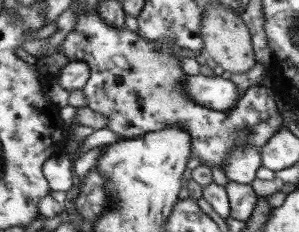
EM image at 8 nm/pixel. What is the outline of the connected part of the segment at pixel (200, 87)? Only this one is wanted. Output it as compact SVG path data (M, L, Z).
M190 75L184 77L184 85L188 98L203 107L214 109L215 111L229 110L232 105L236 105L246 94L246 91L240 95L238 84L232 83L221 76Z

